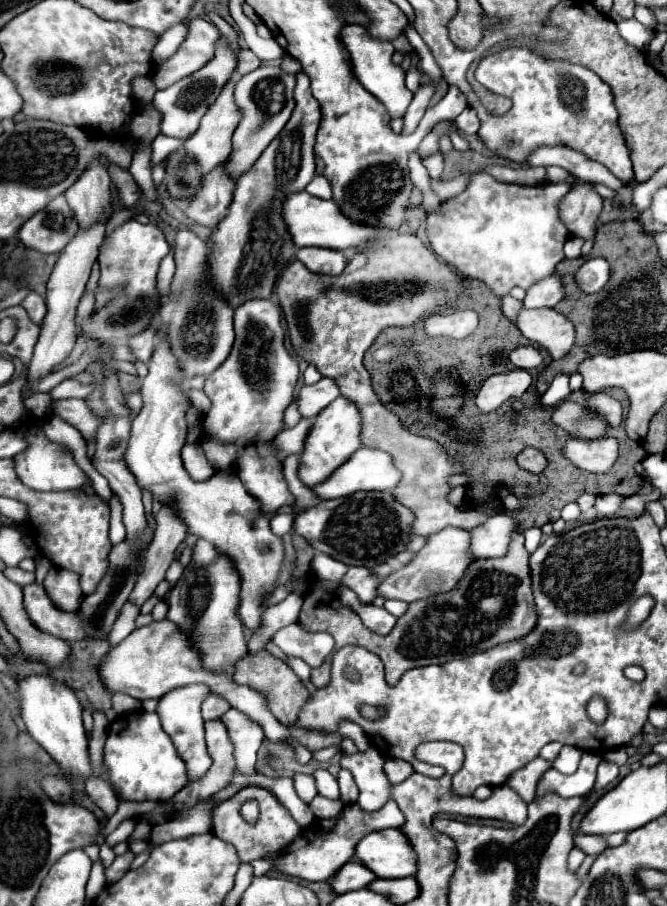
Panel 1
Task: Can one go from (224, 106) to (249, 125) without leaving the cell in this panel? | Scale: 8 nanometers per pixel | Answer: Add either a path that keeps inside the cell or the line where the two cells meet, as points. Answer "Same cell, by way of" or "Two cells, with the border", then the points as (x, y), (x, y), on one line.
Two cells, with the border (231, 146), (231, 137), (234, 135), (239, 121), (242, 119), (242, 111), (239, 109), (238, 104), (235, 103), (234, 98), (237, 82)

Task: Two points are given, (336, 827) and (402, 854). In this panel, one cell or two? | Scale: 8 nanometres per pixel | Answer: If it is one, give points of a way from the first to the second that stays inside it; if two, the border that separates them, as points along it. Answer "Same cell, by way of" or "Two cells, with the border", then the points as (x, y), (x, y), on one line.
Two cells, with the border (353, 859), (355, 847), (358, 845), (358, 842), (362, 841), (364, 836), (388, 828), (399, 829)

